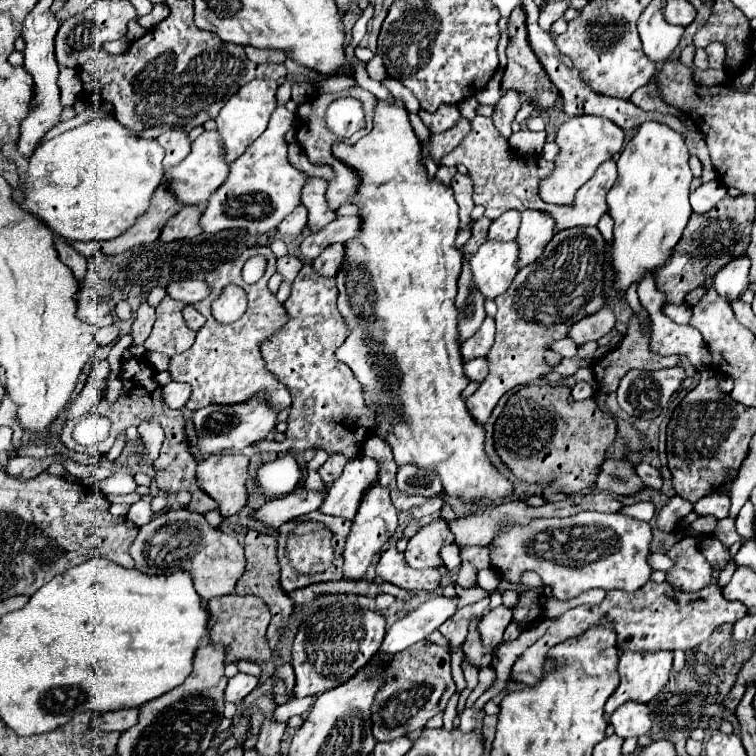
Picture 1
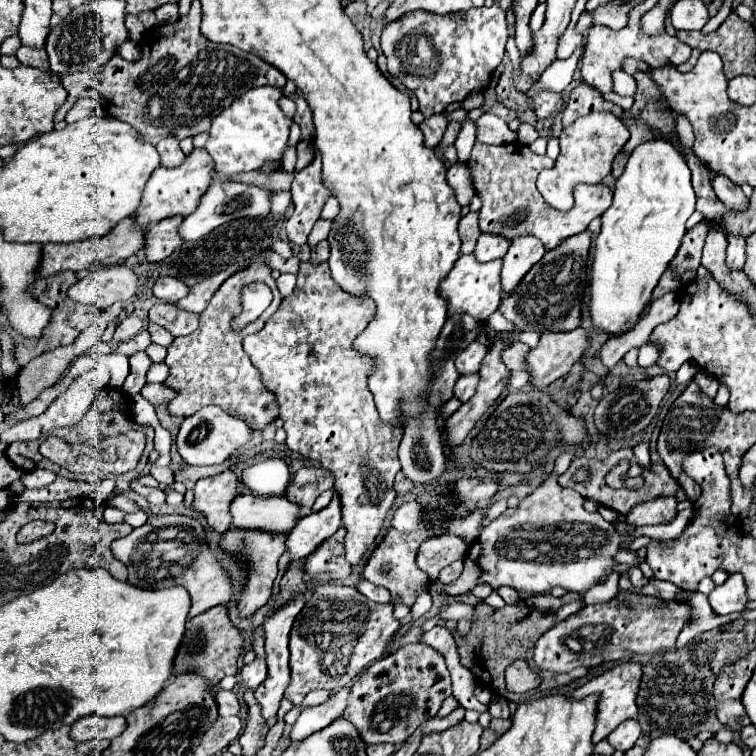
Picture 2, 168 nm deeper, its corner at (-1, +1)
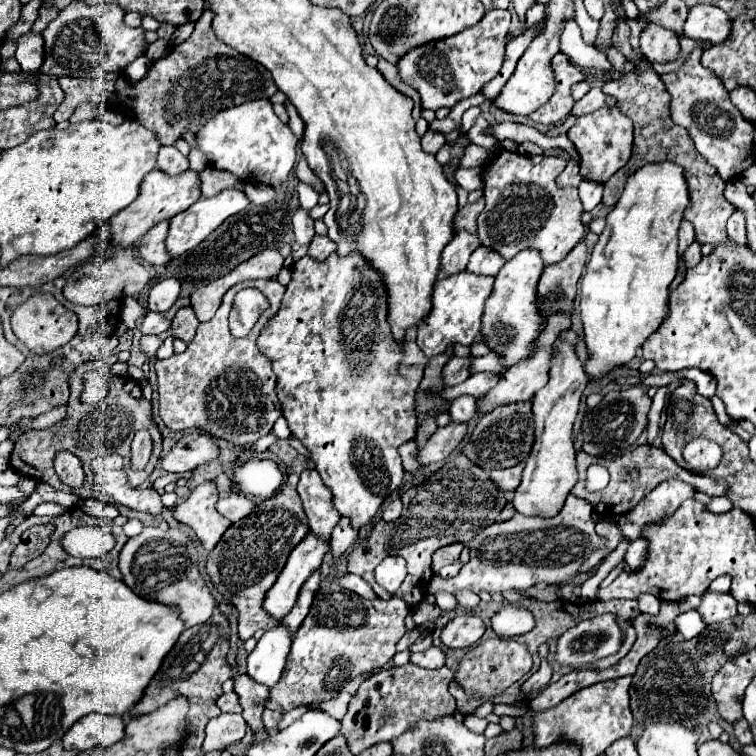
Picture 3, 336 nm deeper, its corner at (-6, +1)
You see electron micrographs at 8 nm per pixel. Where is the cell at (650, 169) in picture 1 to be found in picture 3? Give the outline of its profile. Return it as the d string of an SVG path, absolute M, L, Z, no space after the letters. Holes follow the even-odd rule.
M670 161L664 163L648 163L636 173L632 173L626 181L620 201L606 217L606 227L592 249L590 261L586 265L582 277L582 293L580 293L580 311L584 323L584 343L588 359L584 363L584 371L590 381L608 379L608 375L628 365L636 349L644 345L644 341L654 335L656 329L664 323L668 315L668 293L670 283L676 277L678 267L678 227L684 217L684 209L688 207L688 185L684 181L684 171Z

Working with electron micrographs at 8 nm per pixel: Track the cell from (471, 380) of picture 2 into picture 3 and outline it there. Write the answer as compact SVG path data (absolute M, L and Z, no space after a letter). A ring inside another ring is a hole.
M460 395L452 401L448 413L452 423L468 423L476 415L476 399L470 395Z

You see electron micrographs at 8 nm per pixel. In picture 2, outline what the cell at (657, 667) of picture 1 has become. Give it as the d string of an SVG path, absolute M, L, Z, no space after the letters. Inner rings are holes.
M635 661L617 663L571 693L575 699L583 699L591 693L599 693L599 713L597 713L597 727L593 733L593 743L599 743L601 739L605 739L619 723L627 721L627 719L637 719L639 709L635 705L635 695L639 691L641 677L643 677L643 665L641 663L635 663Z

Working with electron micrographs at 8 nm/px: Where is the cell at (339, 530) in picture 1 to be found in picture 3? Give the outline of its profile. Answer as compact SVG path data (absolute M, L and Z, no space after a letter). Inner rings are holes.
M340 519L338 525L334 527L332 531L332 539L330 539L330 549L332 549L332 555L336 561L340 561L346 553L348 547L352 547L352 543L356 541L358 537L358 531L348 523L348 519Z

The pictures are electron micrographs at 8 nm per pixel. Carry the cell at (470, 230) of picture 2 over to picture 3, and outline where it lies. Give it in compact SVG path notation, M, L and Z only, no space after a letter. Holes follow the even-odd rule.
M478 199L476 203L472 203L472 205L464 205L464 207L460 207L458 209L458 213L456 213L456 219L454 219L454 227L456 229L466 229L466 231L470 231L470 233L476 233L476 217L478 217L478 213L484 209L484 203L482 203L482 199Z

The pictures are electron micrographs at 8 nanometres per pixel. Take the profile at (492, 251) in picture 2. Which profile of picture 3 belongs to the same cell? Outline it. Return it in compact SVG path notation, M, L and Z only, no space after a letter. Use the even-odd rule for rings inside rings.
M478 247L472 257L470 257L470 263L468 263L468 271L470 273L476 273L476 275L490 275L494 277L500 267L504 265L506 261L502 259L502 255L496 255L494 251L486 249L486 247Z

